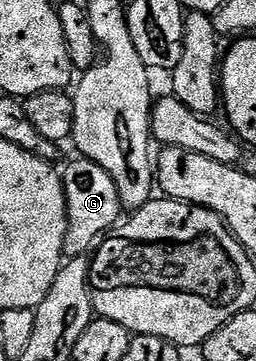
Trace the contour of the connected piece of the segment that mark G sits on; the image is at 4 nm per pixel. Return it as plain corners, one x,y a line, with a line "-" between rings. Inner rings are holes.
86,159
72,160
67,166
68,169
64,168
61,173
67,196
67,238
63,255
70,259
90,254
116,228
124,207
117,183
105,167
97,167
97,163

